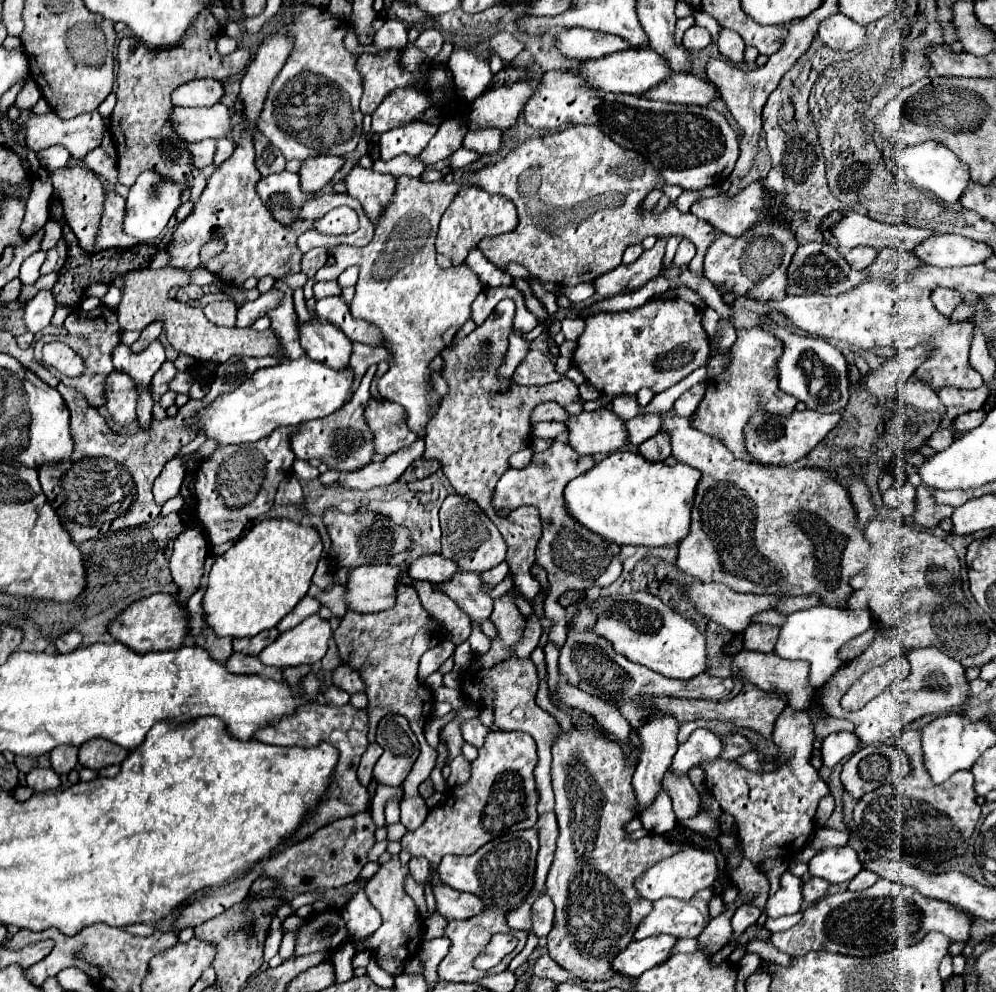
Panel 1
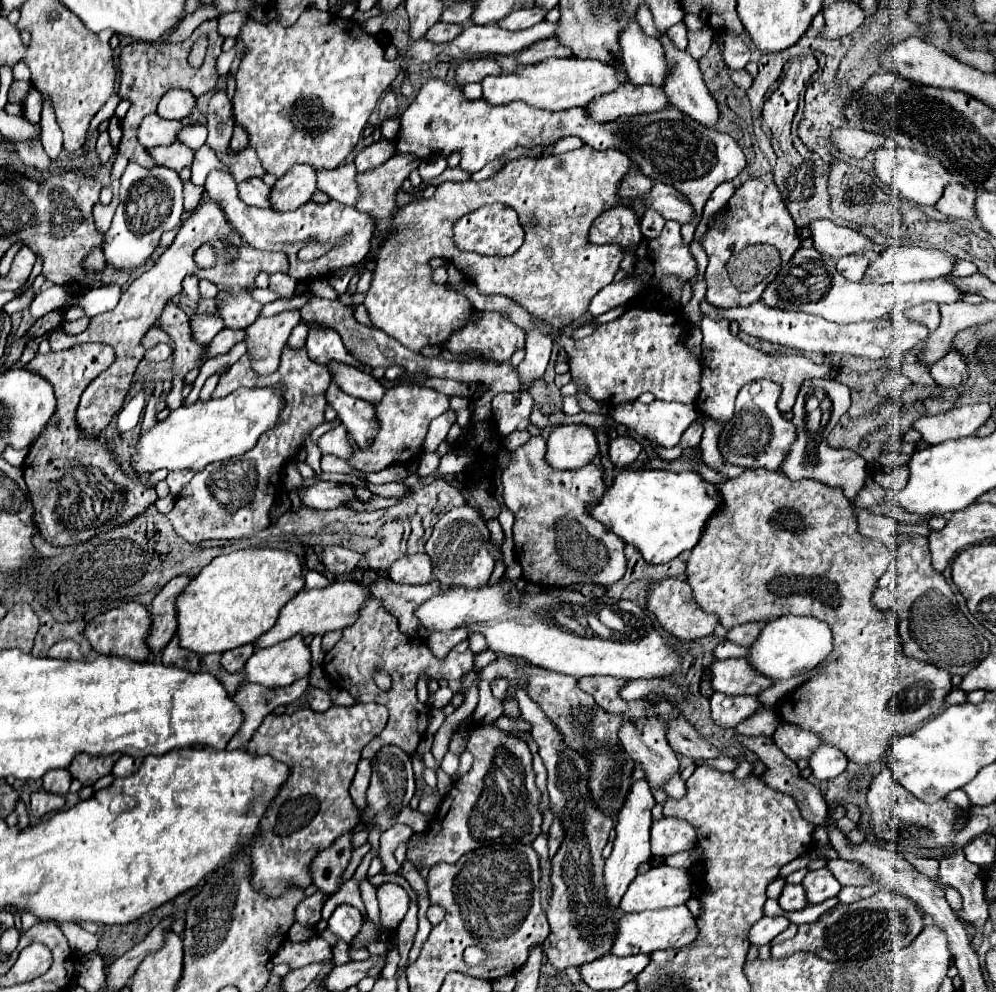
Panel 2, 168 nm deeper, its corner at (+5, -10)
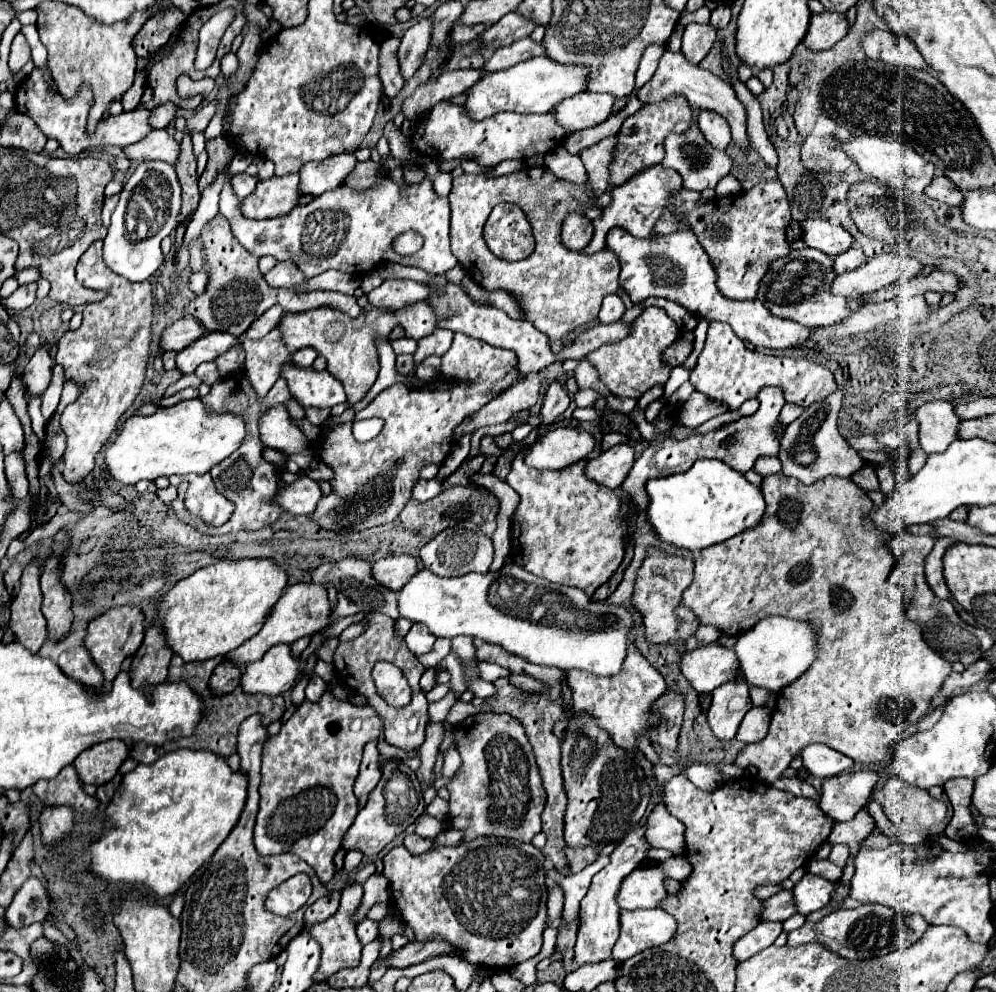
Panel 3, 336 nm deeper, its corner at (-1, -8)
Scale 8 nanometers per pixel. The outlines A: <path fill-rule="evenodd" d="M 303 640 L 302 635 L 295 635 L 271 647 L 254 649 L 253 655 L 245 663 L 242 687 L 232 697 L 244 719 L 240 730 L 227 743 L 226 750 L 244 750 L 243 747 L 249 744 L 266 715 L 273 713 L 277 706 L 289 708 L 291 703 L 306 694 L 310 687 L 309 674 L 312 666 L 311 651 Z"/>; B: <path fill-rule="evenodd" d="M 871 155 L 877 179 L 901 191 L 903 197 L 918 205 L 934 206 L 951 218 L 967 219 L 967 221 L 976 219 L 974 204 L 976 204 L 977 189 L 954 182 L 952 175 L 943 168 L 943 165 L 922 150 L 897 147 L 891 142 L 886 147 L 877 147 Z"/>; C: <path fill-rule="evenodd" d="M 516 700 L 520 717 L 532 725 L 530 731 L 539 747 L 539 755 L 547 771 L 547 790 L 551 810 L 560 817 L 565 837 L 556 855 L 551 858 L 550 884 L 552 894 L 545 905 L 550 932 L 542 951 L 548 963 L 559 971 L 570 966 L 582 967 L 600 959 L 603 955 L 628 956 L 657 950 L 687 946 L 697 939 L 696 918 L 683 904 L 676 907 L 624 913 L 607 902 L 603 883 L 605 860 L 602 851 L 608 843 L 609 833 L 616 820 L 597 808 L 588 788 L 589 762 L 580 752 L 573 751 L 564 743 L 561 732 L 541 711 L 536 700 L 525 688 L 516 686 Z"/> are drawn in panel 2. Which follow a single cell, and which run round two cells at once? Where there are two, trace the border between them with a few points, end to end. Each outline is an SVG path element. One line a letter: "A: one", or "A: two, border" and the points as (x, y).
A: two, border (308, 674), (287, 686), (277, 687), (268, 687), (245, 680)
B: two, border (952, 181), (943, 188), (934, 205)
C: two, border (622, 912), (615, 923), (615, 937), (610, 946), (610, 951)

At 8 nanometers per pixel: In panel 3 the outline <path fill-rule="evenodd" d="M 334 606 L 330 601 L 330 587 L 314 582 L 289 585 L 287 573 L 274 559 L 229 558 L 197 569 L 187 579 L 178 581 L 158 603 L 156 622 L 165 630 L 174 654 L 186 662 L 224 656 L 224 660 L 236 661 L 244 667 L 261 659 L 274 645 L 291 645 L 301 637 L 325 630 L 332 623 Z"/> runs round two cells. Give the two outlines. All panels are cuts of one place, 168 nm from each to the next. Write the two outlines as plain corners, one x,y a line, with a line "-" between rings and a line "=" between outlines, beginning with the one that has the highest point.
226,559
197,569
187,579
178,581
164,595
156,608
156,622
165,630
174,654
186,662
197,662
229,654
263,628
267,617
289,586
288,575
274,559
=
304,582
289,585
285,589
283,596
277,603
274,609
267,617
263,628
259,633
253,635
239,645
234,651
224,655
224,660
236,661
236,664
248,665
253,661
258,661
265,655
268,649
280,643
291,645
297,639
305,637
306,635
313,636
325,630
332,623
332,613
334,604
330,601
330,587
320,585
320,583

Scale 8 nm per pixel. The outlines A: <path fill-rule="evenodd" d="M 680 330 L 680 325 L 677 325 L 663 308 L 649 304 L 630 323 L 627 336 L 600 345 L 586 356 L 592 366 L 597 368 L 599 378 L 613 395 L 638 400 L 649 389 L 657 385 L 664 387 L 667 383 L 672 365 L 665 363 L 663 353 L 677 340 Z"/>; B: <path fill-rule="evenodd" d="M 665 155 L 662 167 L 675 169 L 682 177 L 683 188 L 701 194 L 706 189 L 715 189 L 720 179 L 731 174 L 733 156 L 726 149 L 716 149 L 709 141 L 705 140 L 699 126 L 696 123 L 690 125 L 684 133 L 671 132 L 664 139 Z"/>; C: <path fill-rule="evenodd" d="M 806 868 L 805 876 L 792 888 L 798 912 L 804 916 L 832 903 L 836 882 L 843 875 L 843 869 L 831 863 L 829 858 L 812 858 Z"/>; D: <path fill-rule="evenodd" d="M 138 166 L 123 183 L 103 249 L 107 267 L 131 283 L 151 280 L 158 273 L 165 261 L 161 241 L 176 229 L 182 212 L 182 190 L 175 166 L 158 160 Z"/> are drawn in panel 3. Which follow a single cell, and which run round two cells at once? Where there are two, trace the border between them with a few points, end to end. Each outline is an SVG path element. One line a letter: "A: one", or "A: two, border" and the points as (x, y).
A: one
B: one
C: two, border (807, 872), (824, 876), (835, 882)
D: one

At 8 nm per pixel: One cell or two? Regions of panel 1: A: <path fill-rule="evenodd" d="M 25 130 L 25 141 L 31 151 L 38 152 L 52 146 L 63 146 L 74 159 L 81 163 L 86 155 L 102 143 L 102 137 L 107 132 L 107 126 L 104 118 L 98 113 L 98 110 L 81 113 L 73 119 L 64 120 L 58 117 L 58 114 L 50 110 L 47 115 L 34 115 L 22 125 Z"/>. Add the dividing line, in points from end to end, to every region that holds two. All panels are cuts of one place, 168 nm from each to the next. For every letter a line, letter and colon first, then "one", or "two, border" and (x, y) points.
A: one

